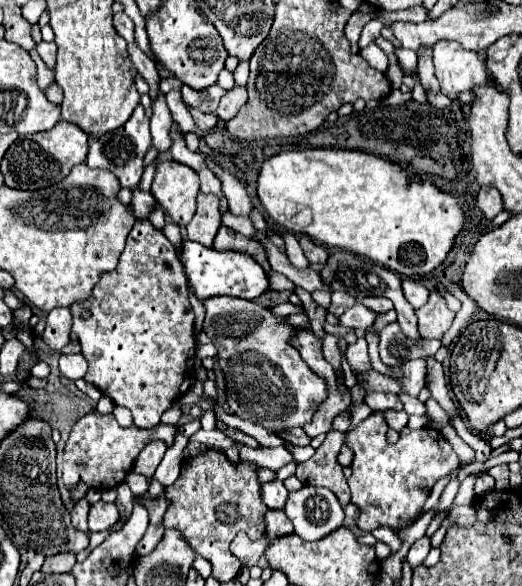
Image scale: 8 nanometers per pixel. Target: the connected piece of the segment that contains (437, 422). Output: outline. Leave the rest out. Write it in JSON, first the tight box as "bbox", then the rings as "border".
{"bbox":[424,399,449,430],"border":[[[428,399],[424,404],[427,413],[432,418],[432,423],[429,425],[430,428],[440,430],[441,428],[449,424],[446,412],[434,399]]]}

